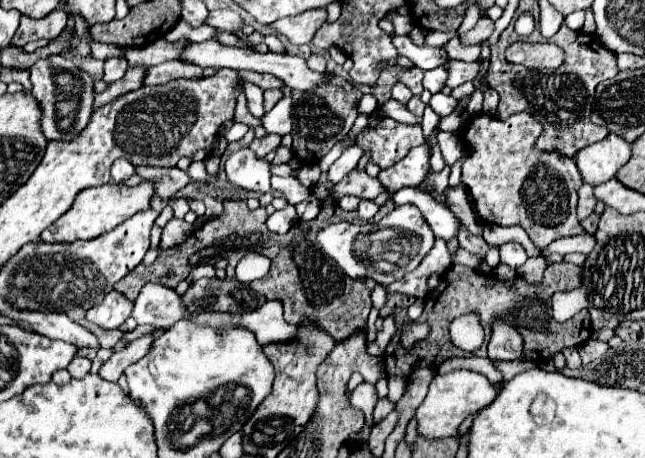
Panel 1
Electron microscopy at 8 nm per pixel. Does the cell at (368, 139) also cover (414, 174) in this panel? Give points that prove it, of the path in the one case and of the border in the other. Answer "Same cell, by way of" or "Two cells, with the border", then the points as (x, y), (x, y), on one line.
Two cells, with the border (382, 169), (390, 168), (396, 162), (402, 161), (402, 158), (405, 158), (412, 148), (423, 146), (426, 143)

